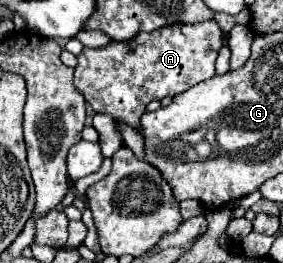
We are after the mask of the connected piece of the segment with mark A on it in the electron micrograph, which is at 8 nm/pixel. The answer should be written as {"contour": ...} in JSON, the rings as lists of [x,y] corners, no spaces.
{"contour":[[[211,19],[189,25],[165,25],[151,33],[141,31],[129,41],[111,41],[99,49],[85,47],[77,55],[73,85],[95,113],[107,113],[137,129],[147,103],[153,99],[161,101],[165,95],[179,95],[215,75],[221,35],[217,21]]]}

